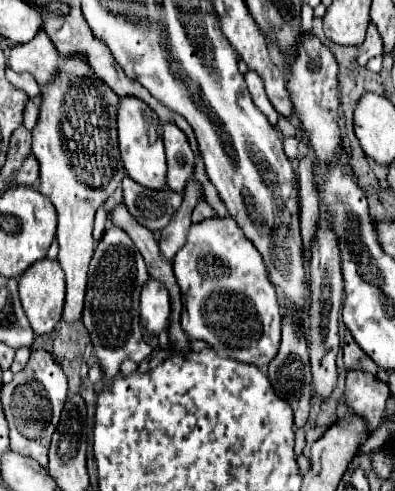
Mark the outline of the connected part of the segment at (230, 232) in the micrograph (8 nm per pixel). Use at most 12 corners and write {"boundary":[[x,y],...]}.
{"boundary":[[233,218],[173,258],[181,326],[259,368],[281,340],[261,254]]}

